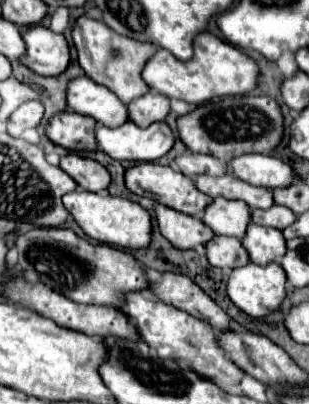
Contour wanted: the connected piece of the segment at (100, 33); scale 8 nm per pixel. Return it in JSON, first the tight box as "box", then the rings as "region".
{"box":[73,16,157,104],"region":[[[81,16],[73,26],[73,42],[79,54],[79,64],[85,70],[85,74],[97,84],[103,84],[111,92],[115,92],[123,104],[129,104],[131,100],[149,92],[149,84],[141,78],[141,72],[147,60],[157,52],[153,44],[131,40],[119,34],[115,34],[115,44],[113,44],[113,30],[101,20],[93,20],[87,16]]]}

